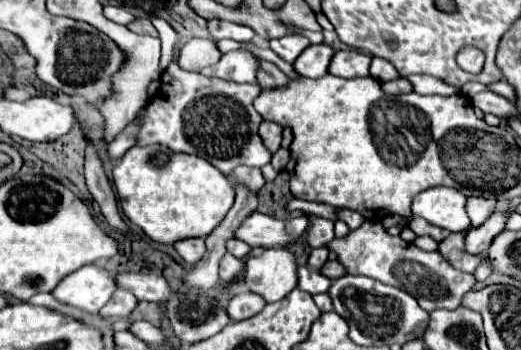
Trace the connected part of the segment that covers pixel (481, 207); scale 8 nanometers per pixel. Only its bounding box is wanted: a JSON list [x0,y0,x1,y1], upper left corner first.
[467,198,495,226]

